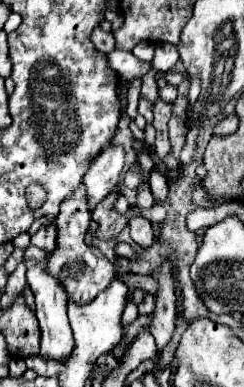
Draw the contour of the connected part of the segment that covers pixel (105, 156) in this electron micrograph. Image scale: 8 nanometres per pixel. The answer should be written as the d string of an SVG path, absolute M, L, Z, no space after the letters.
M109 146L109 150L103 150L95 160L93 166L87 170L83 184L87 188L87 208L93 212L99 202L103 202L117 186L123 170L123 148L121 146Z

